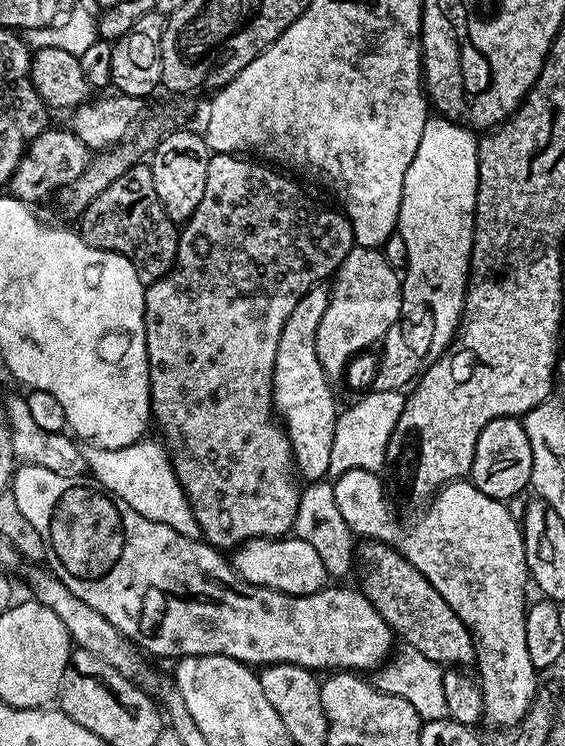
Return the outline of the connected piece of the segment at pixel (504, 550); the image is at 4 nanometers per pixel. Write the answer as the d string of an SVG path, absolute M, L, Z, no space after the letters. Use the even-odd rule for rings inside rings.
M364 469L346 470L341 476L335 477L333 483L334 497L338 504L338 511L346 520L346 525L352 532L353 537L363 538L364 540L378 540L382 544L389 544L396 551L401 552L410 563L430 582L430 586L434 586L434 590L438 590L438 594L442 594L442 598L446 598L446 606L450 606L450 610L454 610L454 614L458 614L458 618L462 618L462 622L468 628L468 632L472 636L474 642L474 650L476 651L475 671L480 671L478 675L478 683L482 690L482 702L484 703L484 720L492 723L496 728L508 728L519 724L520 720L526 714L526 710L532 705L532 700L536 697L538 691L538 683L536 684L536 676L538 669L530 662L530 650L526 650L526 599L524 600L524 587L529 587L530 577L528 567L526 566L526 550L524 549L524 534L522 531L521 521L515 520L510 514L507 503L503 500L495 500L486 494L482 494L482 490L478 490L467 479L461 478L453 480L451 484L445 484L431 500L427 501L424 513L413 522L412 525L403 524L396 517L396 512L392 509L390 501L384 497L384 484L380 481L381 477L374 472L367 472Z

